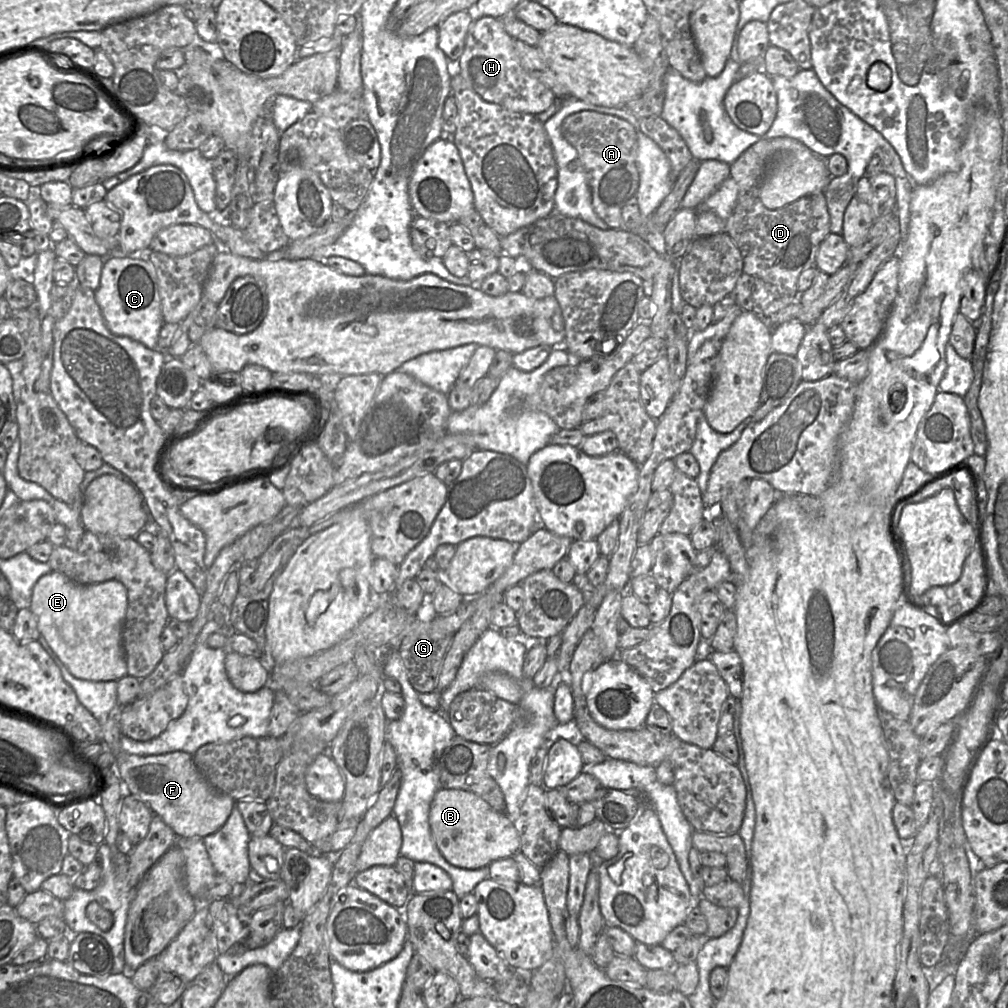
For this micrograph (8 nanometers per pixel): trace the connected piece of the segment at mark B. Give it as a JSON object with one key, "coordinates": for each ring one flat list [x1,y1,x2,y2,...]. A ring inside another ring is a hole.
{"coordinates":[[440,788,431,802,429,824,441,854,458,867,482,868,520,851,520,838,514,822,506,813,496,811,470,791]]}

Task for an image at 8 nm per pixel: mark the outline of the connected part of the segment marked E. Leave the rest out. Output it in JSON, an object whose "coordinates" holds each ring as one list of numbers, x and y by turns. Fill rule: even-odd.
{"coordinates":[[52,570,35,583,29,608,37,619,40,634,73,676,90,681,118,681,128,674,122,646,127,604,127,589,117,580,79,584]]}

